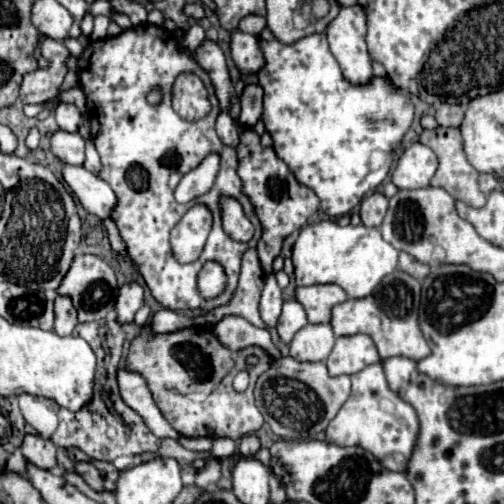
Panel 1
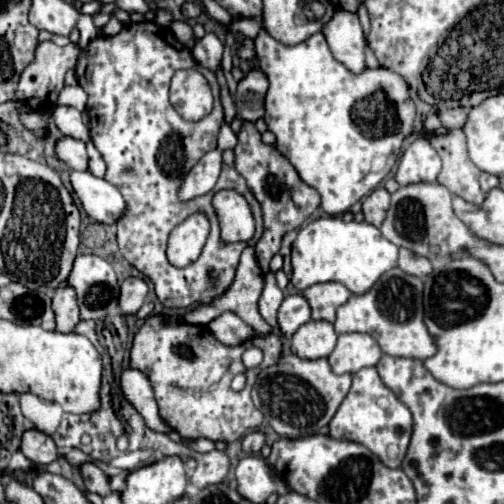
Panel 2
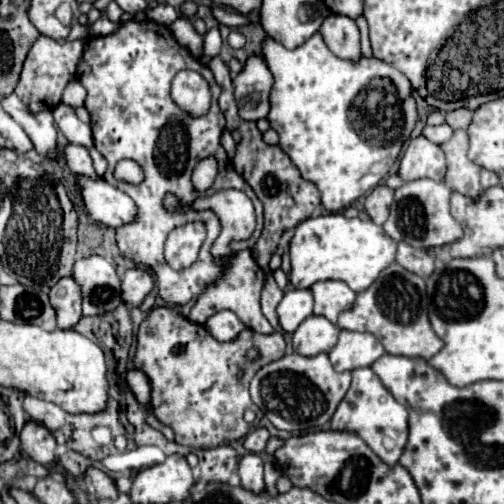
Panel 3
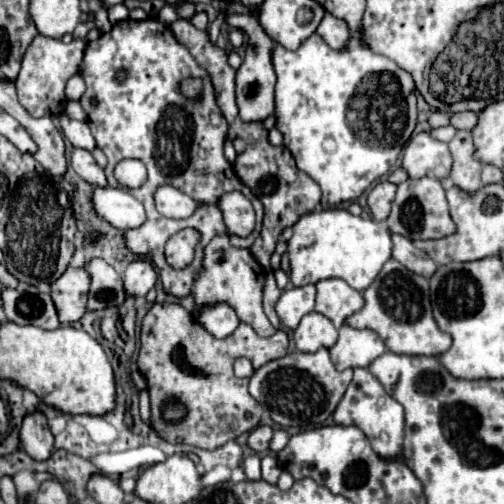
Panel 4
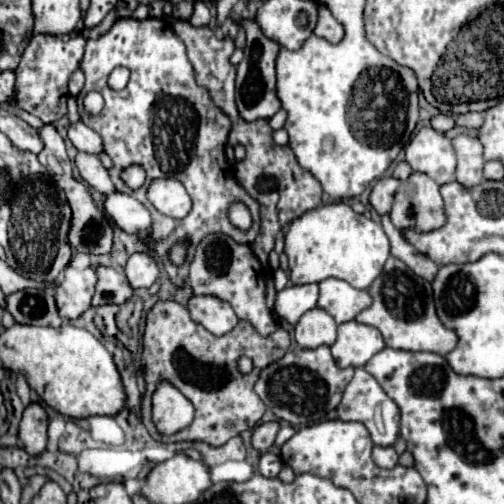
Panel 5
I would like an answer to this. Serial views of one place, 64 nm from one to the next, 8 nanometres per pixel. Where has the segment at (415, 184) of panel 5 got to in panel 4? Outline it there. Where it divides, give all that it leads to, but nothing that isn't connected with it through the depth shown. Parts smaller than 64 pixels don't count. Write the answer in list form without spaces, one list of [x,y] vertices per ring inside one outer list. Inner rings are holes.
[[[428,176],[420,180],[406,180],[398,186],[396,198],[392,202],[392,212],[386,220],[392,232],[398,232],[410,240],[426,240],[426,238],[442,238],[456,232],[456,226],[448,214],[446,192],[440,180],[432,180]]]

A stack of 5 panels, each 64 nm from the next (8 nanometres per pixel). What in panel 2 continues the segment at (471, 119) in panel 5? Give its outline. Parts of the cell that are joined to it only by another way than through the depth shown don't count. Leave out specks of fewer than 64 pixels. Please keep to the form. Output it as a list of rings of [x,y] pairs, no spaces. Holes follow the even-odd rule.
[[[452,108],[452,110],[440,110],[438,112],[442,124],[446,128],[462,128],[468,118],[468,108]]]

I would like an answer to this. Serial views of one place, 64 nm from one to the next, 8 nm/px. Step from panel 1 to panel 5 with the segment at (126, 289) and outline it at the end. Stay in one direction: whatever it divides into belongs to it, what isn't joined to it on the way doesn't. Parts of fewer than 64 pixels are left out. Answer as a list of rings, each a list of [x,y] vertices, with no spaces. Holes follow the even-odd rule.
[[[136,252],[126,264],[126,276],[132,288],[150,288],[160,274],[160,264],[146,252]]]

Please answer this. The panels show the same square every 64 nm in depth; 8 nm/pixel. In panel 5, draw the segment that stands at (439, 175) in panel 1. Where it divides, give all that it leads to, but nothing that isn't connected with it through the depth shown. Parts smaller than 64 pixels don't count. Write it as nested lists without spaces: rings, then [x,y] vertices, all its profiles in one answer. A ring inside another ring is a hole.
[[[462,134],[462,136],[456,136],[452,142],[454,142],[456,156],[458,156],[456,180],[466,188],[472,188],[472,186],[480,184],[484,180],[482,168],[486,164],[484,148],[482,148],[480,140]]]

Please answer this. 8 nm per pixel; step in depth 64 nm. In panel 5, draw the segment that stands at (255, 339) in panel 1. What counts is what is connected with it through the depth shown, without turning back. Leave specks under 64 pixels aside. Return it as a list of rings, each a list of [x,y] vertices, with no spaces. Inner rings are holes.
[[[194,294],[188,300],[188,310],[190,310],[192,320],[202,324],[214,336],[222,336],[238,324],[238,318],[232,306],[226,300],[220,300],[216,296],[196,296]]]

